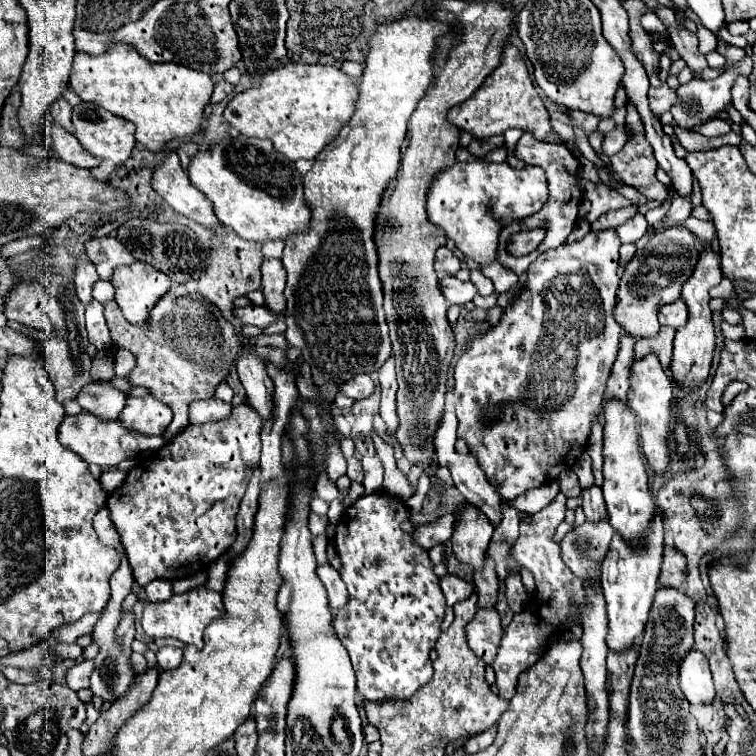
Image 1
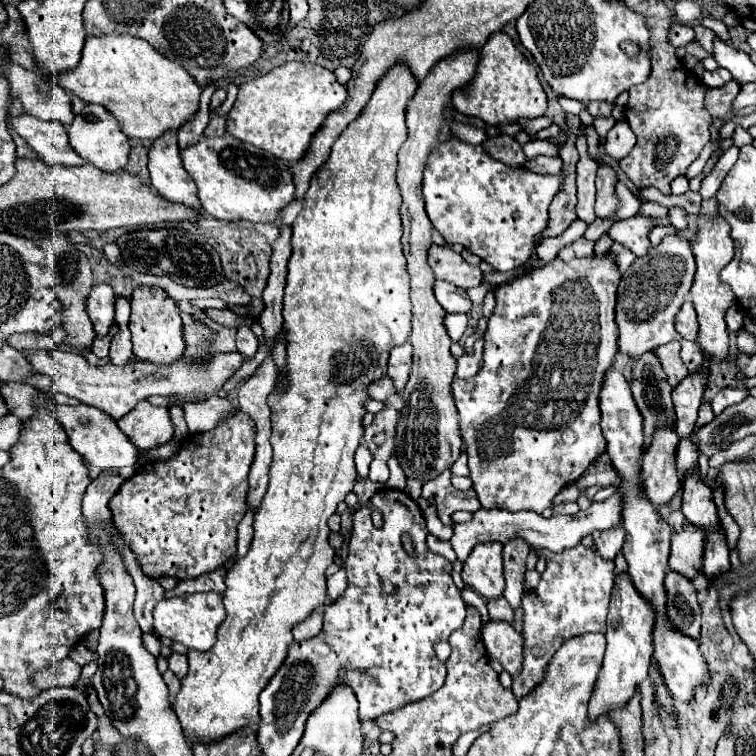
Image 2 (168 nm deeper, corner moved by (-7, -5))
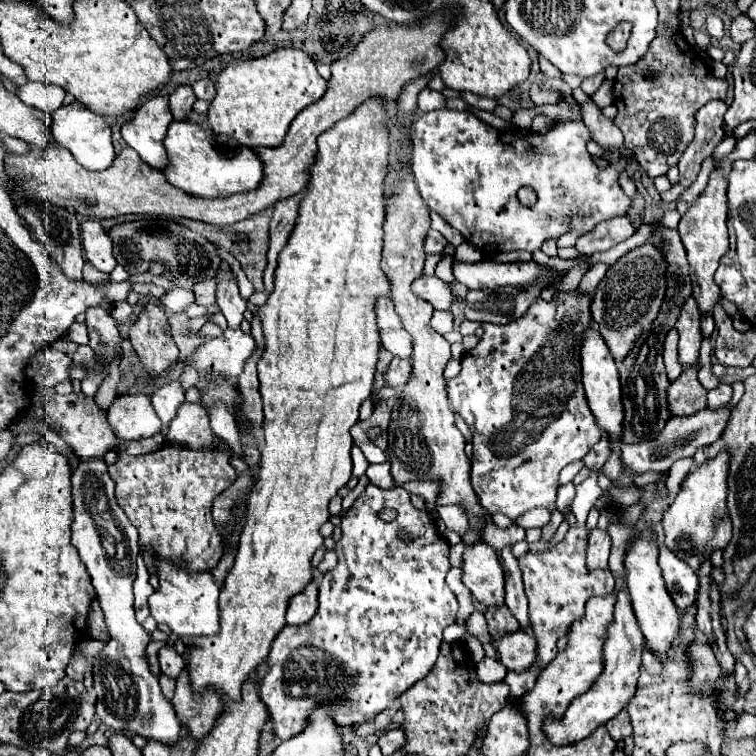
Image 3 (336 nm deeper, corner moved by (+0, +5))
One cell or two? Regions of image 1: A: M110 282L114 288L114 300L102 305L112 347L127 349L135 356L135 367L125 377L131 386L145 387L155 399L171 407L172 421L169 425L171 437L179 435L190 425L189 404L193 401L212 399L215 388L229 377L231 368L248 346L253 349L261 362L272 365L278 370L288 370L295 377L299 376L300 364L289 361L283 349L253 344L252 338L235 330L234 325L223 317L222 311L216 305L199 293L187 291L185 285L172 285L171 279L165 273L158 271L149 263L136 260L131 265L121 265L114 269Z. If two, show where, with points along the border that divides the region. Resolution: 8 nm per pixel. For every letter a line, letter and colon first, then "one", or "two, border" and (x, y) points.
A: two, border (171, 284), (153, 304), (146, 321), (142, 324), (128, 320), (113, 300)

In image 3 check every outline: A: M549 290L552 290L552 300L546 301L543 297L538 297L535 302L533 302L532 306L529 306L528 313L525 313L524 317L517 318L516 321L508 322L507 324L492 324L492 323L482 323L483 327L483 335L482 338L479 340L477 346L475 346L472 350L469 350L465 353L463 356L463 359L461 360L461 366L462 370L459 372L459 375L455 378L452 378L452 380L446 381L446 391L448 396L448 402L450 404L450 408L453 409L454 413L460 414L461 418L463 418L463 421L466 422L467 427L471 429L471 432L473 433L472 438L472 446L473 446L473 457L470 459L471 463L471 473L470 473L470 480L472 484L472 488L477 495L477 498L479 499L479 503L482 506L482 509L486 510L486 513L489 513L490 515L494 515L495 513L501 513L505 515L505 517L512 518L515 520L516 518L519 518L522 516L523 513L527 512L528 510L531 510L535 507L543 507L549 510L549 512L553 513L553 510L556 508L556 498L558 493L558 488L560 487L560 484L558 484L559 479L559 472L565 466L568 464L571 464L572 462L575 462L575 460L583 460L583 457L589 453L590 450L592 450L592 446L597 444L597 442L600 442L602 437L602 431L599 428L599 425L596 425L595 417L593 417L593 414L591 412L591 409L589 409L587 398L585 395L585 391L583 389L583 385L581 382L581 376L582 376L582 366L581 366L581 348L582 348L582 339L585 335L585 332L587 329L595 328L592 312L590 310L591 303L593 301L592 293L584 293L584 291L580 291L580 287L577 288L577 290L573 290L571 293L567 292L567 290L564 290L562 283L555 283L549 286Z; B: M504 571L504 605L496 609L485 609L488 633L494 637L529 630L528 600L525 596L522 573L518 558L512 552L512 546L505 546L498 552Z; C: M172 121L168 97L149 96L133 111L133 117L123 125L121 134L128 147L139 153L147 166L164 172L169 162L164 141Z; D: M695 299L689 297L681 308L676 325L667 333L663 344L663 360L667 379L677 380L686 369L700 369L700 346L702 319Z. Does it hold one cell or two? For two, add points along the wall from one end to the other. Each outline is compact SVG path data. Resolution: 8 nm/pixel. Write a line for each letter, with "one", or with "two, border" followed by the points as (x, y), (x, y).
A: one
B: two, border (504, 604), (518, 621), (520, 629)
C: one
D: two, border (674, 326), (678, 336), (678, 361), (684, 370)

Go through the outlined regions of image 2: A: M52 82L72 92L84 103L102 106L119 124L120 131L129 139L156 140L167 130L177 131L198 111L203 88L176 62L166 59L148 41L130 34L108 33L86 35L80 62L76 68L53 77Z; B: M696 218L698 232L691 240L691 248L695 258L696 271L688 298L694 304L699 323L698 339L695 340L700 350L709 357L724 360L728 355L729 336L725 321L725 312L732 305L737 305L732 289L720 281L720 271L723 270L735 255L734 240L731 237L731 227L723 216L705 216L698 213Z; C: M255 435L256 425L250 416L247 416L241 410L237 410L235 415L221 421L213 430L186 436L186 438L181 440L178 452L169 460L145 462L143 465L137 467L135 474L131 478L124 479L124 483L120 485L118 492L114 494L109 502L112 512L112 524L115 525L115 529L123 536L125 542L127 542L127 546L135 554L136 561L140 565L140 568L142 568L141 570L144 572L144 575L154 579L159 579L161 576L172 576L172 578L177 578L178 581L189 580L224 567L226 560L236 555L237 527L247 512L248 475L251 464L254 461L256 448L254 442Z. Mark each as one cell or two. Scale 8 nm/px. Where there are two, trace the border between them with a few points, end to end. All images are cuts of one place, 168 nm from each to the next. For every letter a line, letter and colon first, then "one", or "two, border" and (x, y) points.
A: one
B: one
C: one

